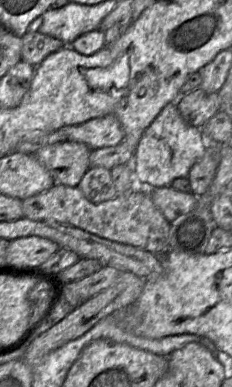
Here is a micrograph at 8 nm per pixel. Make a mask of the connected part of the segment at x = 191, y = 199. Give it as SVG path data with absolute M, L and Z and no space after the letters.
M170 185L148 190L154 205L168 222L191 212L197 204L197 196L193 193L180 192Z

